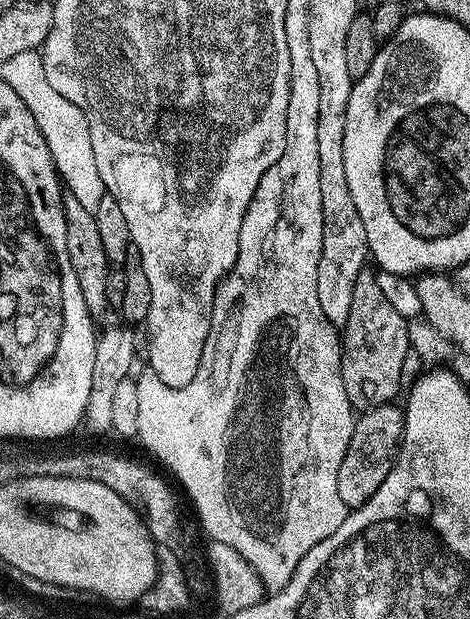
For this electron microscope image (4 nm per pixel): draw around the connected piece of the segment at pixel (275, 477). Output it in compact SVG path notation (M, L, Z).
M309 28L301 30L301 42L289 48L289 64L295 64L295 72L289 72L289 112L285 112L285 152L265 176L261 176L261 184L257 184L257 192L253 192L253 200L249 200L249 208L241 220L241 236L239 251L233 268L226 278L220 282L211 313L209 336L205 340L205 348L201 352L201 364L197 368L197 376L189 380L181 388L173 388L169 384L161 384L157 376L144 372L137 378L137 428L138 441L160 462L171 469L170 477L180 482L187 489L189 497L195 501L195 510L199 513L199 522L210 541L229 544L257 572L268 591L274 592L285 588L301 560L325 536L333 536L337 528L348 516L349 507L341 496L337 496L337 471L341 468L341 460L345 460L345 448L349 448L349 440L353 436L356 411L345 392L345 384L341 376L341 338L336 327L325 320L321 312L321 303L317 300L317 264L321 260L321 236L323 235L323 217L321 216L321 164L317 153L317 111L321 101L320 87L317 81L317 67L313 64L313 56L309 53Z

